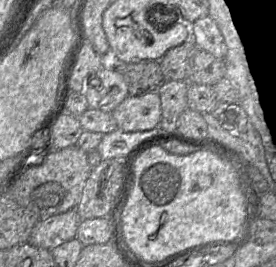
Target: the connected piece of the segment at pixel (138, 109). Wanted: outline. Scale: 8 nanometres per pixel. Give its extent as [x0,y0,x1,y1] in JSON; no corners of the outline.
[111,92,162,132]

